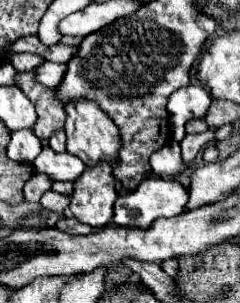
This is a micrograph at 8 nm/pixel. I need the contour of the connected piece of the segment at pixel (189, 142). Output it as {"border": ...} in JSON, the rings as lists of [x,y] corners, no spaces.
{"border":[[[208,129],[205,133],[199,133],[199,135],[185,135],[185,139],[181,141],[181,151],[183,151],[183,161],[185,161],[185,167],[189,167],[189,163],[195,159],[195,155],[201,151],[201,147],[207,143],[207,141],[213,141],[215,139],[215,131],[217,129]]]}

